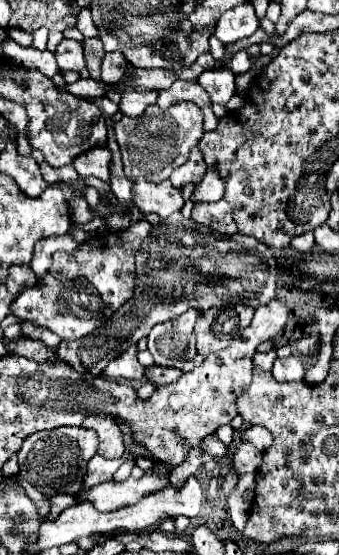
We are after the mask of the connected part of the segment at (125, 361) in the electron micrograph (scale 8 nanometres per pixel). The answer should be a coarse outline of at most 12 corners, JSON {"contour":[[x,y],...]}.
{"contour":[[129,345],[105,367],[109,381],[139,381],[145,367],[137,345]]}

